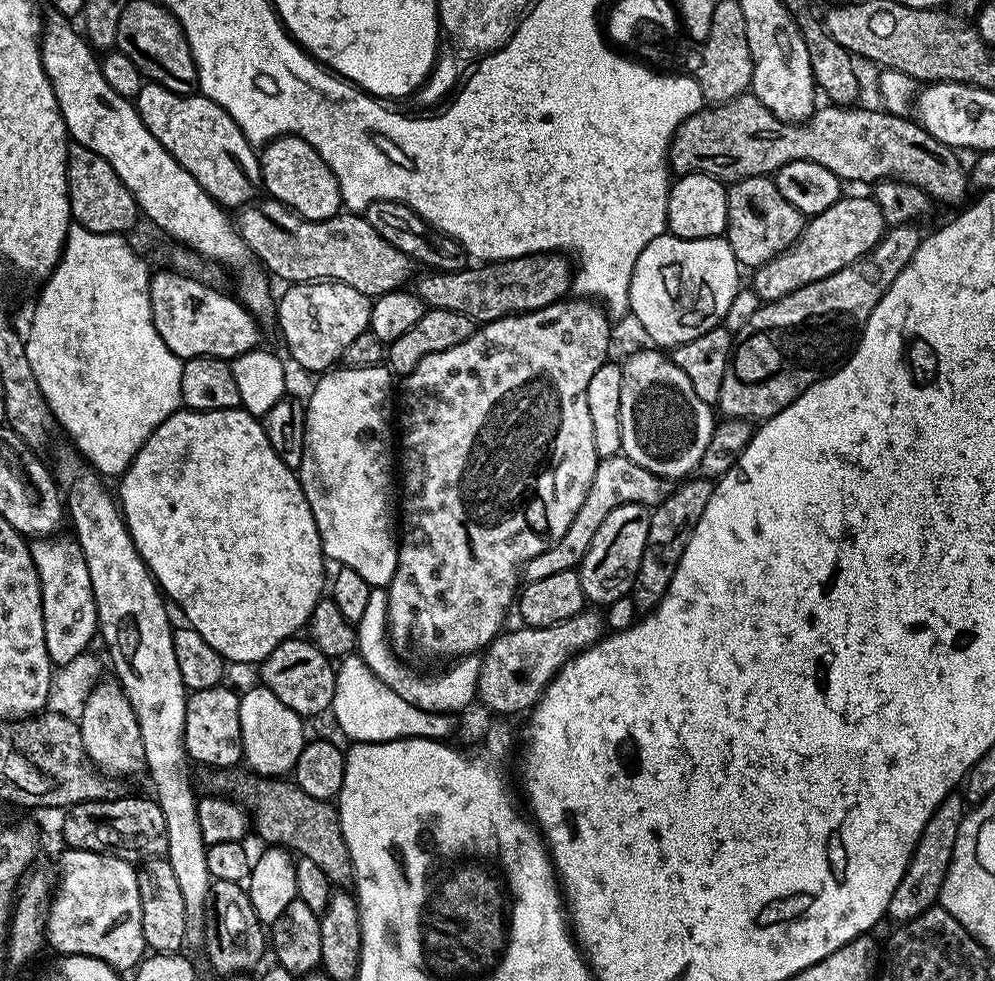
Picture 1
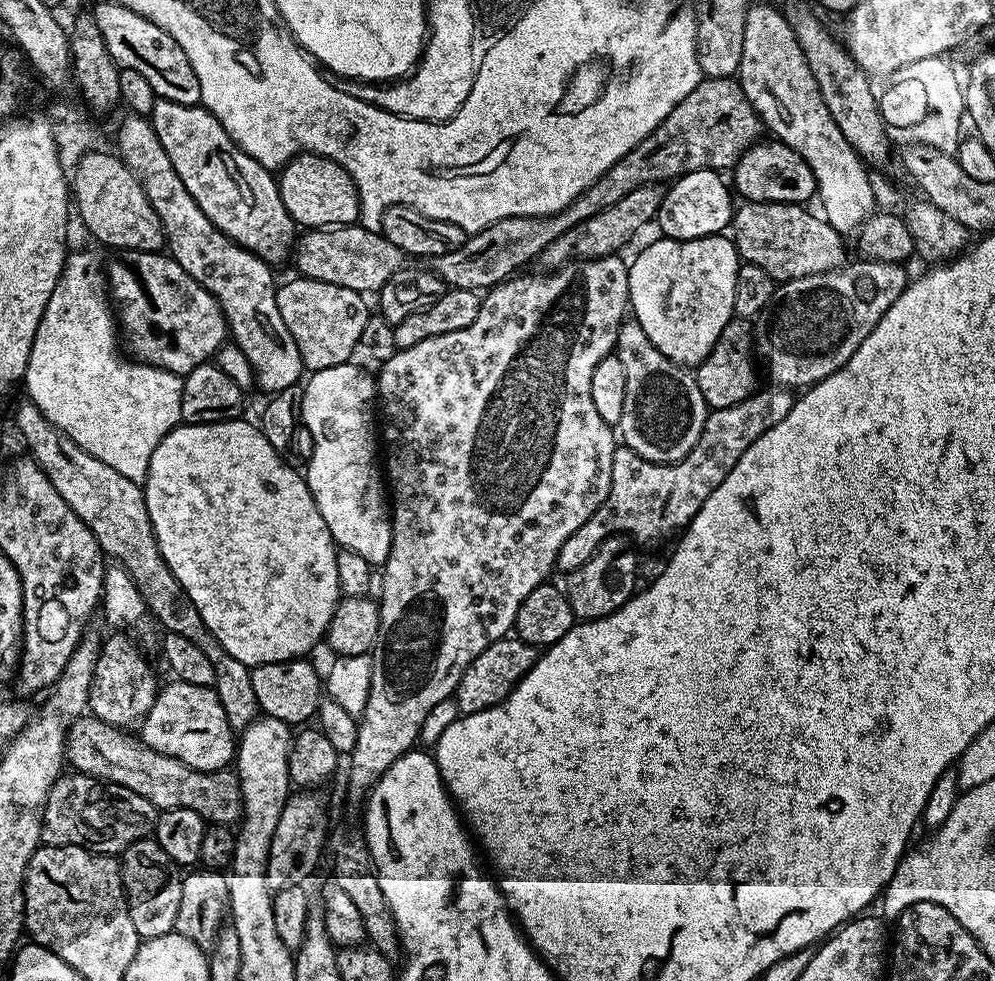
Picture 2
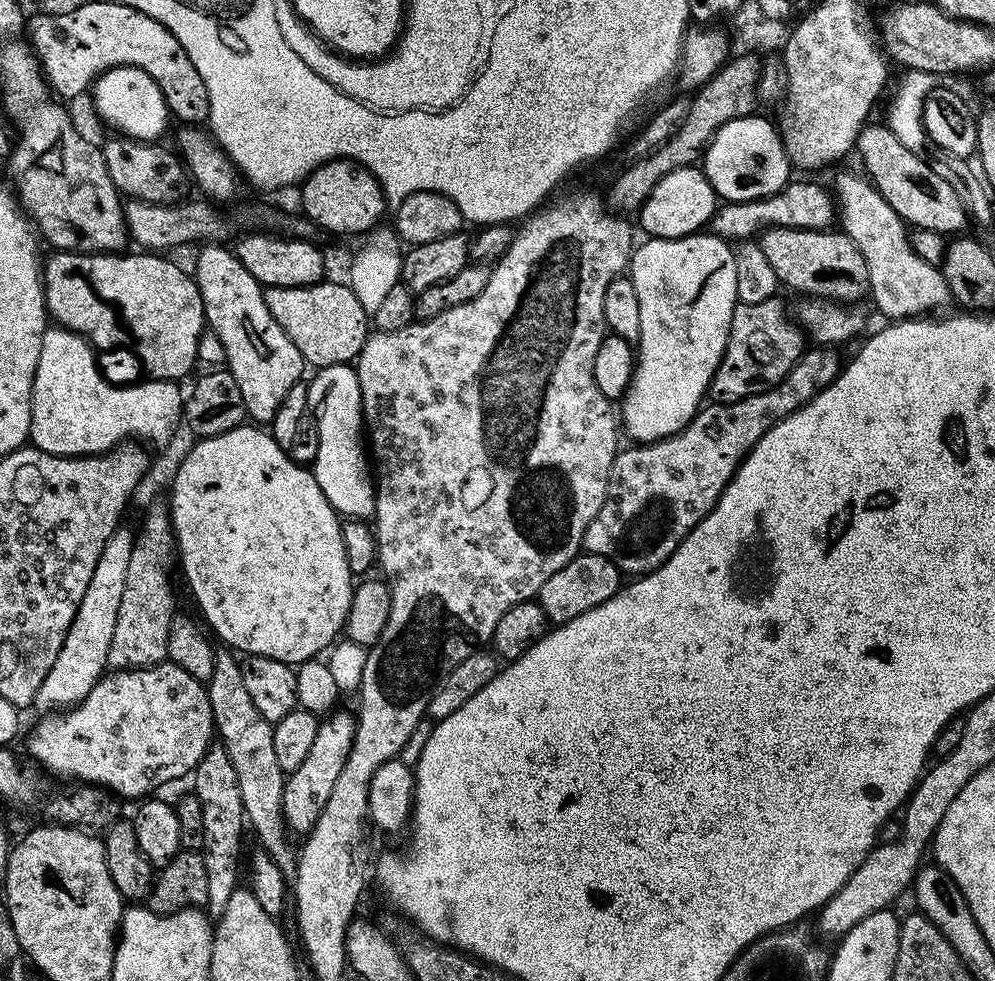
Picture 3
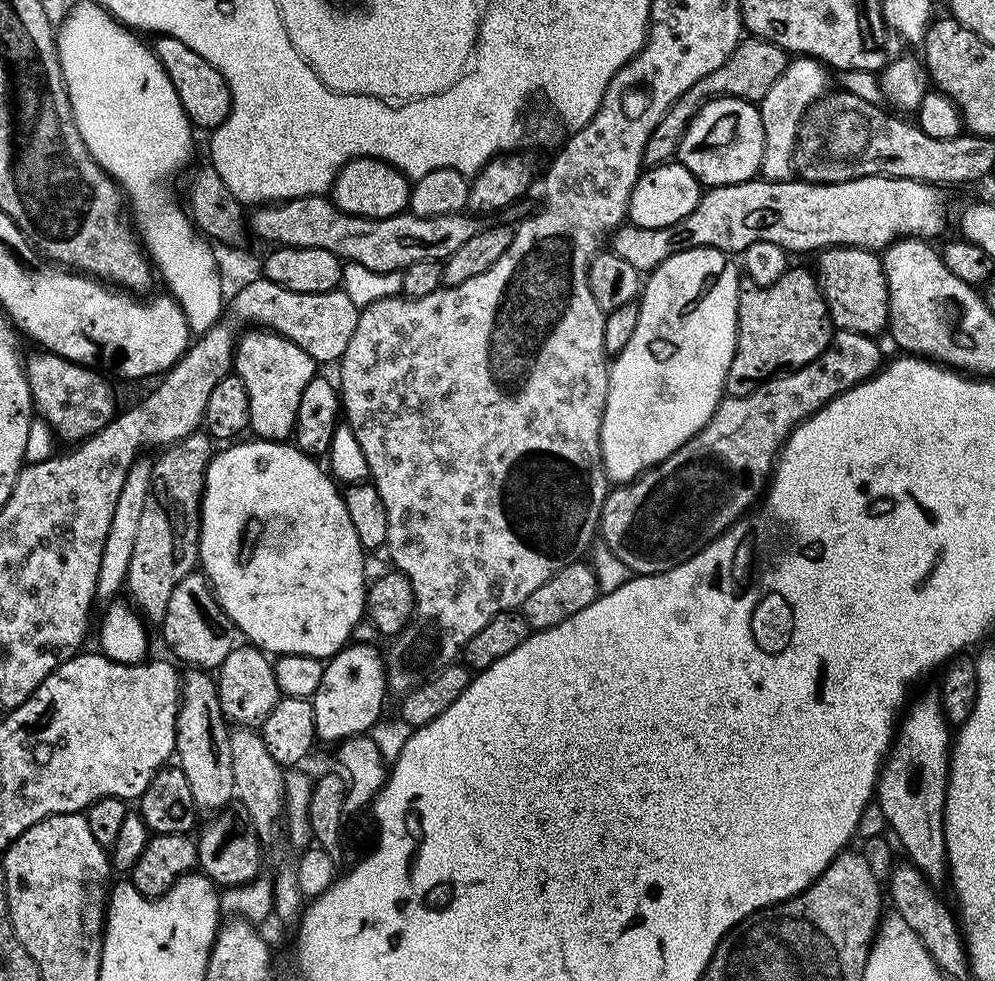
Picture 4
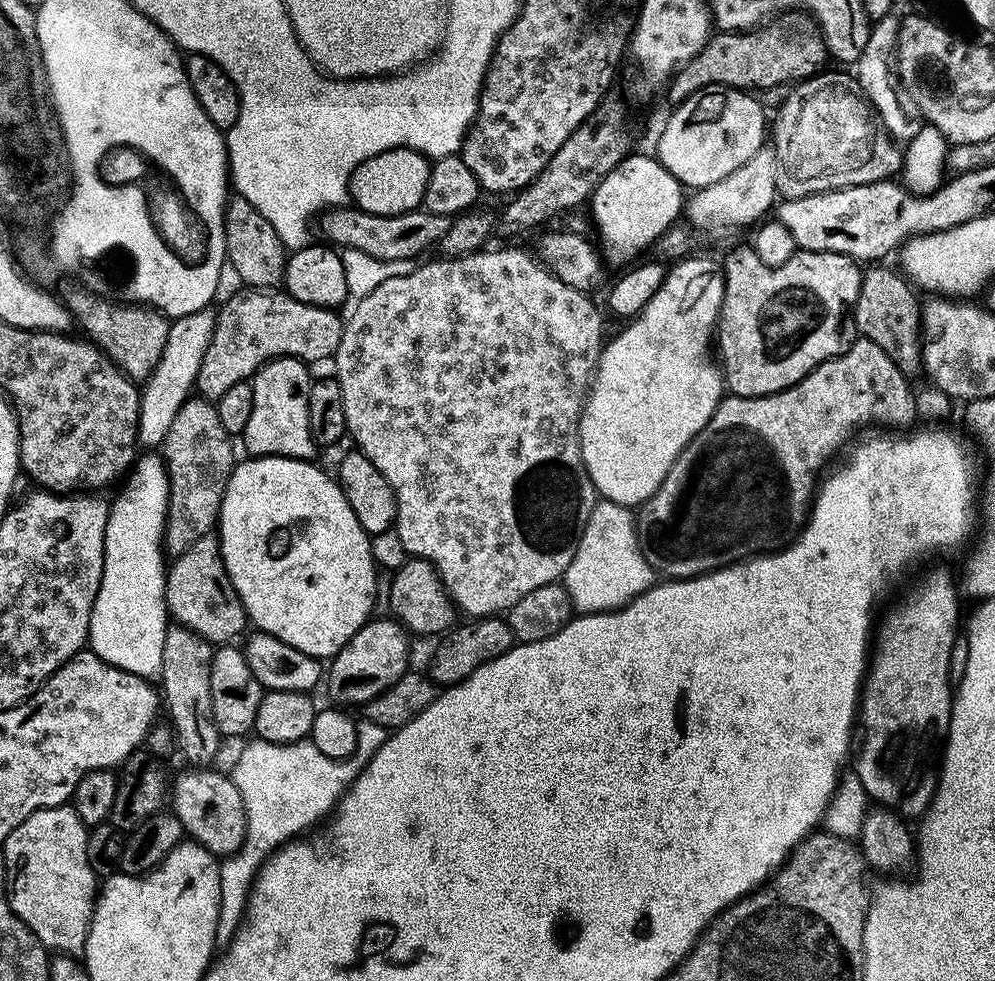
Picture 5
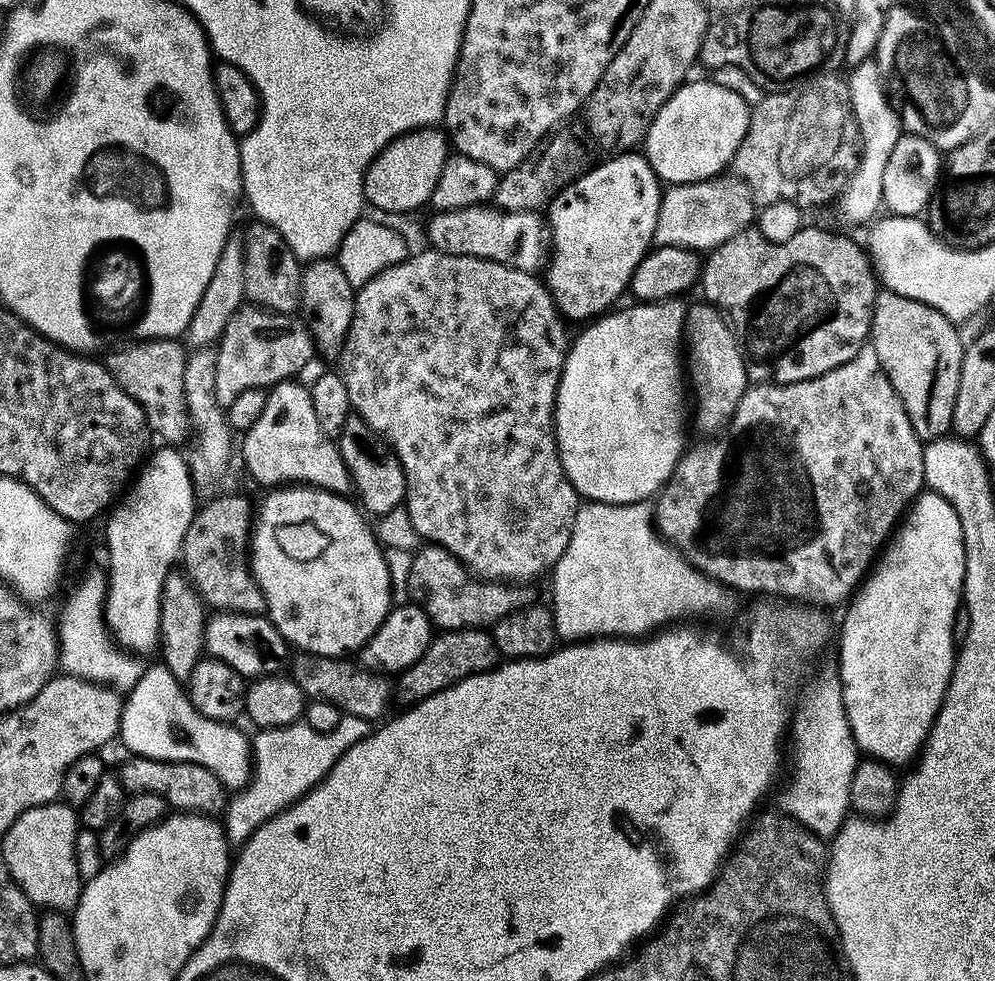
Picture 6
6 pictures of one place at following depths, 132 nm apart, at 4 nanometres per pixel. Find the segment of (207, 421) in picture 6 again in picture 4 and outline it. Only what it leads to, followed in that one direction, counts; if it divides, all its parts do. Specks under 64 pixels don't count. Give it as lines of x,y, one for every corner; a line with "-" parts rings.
203,430
191,432
185,440
167,445
160,454
152,460
150,494
146,498
146,510
142,510
142,518
138,522
138,535
134,537
134,554
130,554
126,581
126,592
132,595
131,603
148,622
163,621
174,586
178,586
186,574
197,571
200,558
200,499
204,497
204,475
214,455
214,441

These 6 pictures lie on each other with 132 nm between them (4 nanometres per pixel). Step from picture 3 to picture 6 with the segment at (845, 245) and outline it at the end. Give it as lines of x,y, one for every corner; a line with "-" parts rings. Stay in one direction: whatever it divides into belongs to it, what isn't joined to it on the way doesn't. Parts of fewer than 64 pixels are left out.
887,290
877,295
876,305
872,311
870,347
874,350
874,354
878,354
878,362
882,362
882,370
886,378
890,378
890,386
894,386
902,402
910,418
910,426
914,426
914,434
918,434
922,442
942,440
952,432
954,404
958,395
966,345
964,340
960,341
960,332
956,328
959,327
938,310
914,298
906,298
902,294

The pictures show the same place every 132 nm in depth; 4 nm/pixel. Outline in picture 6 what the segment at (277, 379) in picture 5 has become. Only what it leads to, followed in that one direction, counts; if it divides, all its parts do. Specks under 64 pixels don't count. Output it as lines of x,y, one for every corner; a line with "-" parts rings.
295,379
283,380
281,384
274,384
267,389
268,397
266,398
266,407
262,409
262,414
258,418
258,422
254,422
254,426
250,426
250,430
243,433
244,440
244,464
248,467
248,472
260,484
268,484
267,486
307,486
310,488
321,488
327,492
335,492
337,494
348,494
352,492
352,479
348,476
346,466
342,462
342,454
340,453
337,441
333,437
326,435
322,430
322,426
318,426
318,417
314,415
314,402
310,402
310,394
305,385
296,384

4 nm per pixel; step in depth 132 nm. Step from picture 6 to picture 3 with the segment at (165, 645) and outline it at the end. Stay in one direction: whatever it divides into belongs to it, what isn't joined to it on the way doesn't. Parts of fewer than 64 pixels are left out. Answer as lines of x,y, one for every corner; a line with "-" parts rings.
221,746
209,748
208,753
198,762
190,781
194,787
194,795
202,802
202,826
206,830
202,855
206,862
206,912
209,917
219,918
230,906
230,894
238,891
236,884
240,880
240,851
243,850
246,819
239,790
238,776
230,755

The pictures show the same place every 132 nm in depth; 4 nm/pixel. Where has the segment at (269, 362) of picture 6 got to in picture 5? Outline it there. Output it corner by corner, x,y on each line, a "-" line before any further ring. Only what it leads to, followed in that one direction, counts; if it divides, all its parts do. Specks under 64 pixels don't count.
240,290
236,292
216,312
216,329
214,338
206,350
206,358
202,358
202,370
198,370
195,391
205,400
215,402
243,380
251,381
263,364
277,360
280,356
293,356
296,360
313,362
335,357
338,342
342,342
344,320
339,311
330,308
310,306
306,302
298,302
283,290

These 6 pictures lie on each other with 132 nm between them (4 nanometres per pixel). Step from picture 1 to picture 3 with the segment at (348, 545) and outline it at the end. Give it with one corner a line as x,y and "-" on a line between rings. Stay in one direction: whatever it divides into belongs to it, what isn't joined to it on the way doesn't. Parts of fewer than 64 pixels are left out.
335,364
319,369
315,375
307,385
309,409
320,407
320,417
316,420
316,481
337,514
367,521
376,515
376,486
362,439
366,425
358,374
352,364

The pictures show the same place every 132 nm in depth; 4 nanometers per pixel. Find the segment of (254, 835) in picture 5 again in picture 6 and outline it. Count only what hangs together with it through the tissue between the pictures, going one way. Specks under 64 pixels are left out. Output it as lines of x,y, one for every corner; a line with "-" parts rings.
342,714
337,726
328,732
318,732
299,720
288,727
261,729
253,737
253,774
247,788
241,789
222,814
224,836
229,847
239,848
250,839
258,826
300,800
319,784
338,760
350,748
374,730
373,723
354,715

